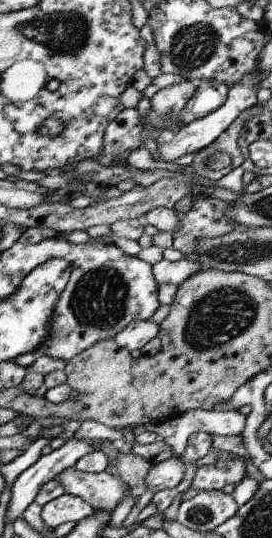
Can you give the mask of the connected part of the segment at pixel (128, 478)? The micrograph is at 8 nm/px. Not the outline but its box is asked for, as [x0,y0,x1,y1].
[108,451,151,498]

